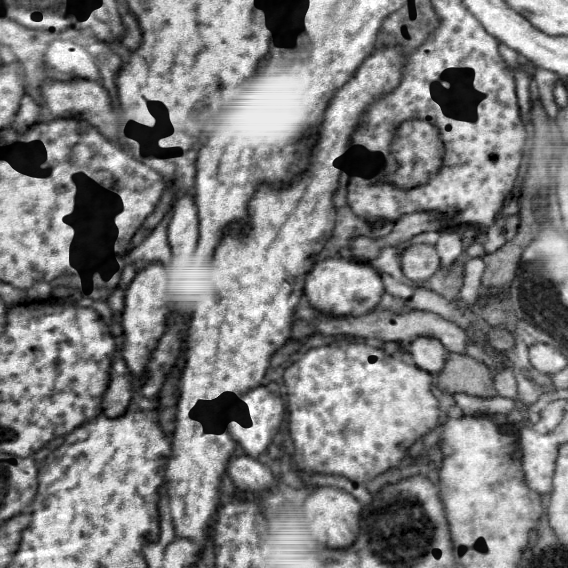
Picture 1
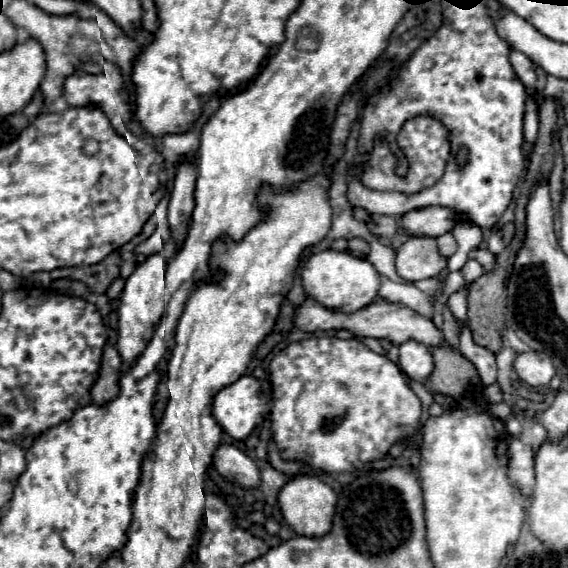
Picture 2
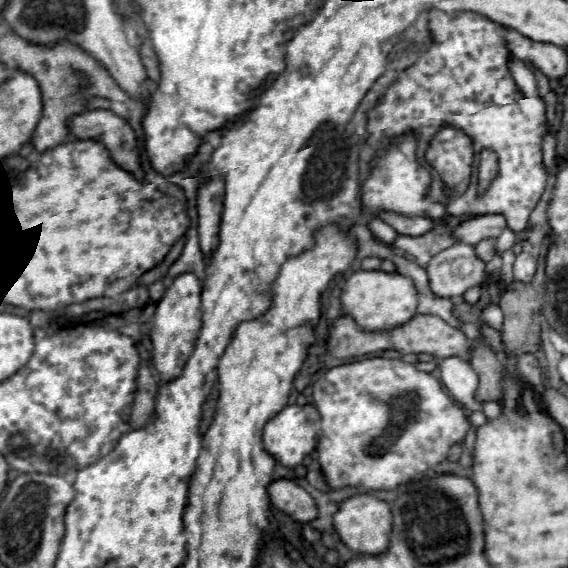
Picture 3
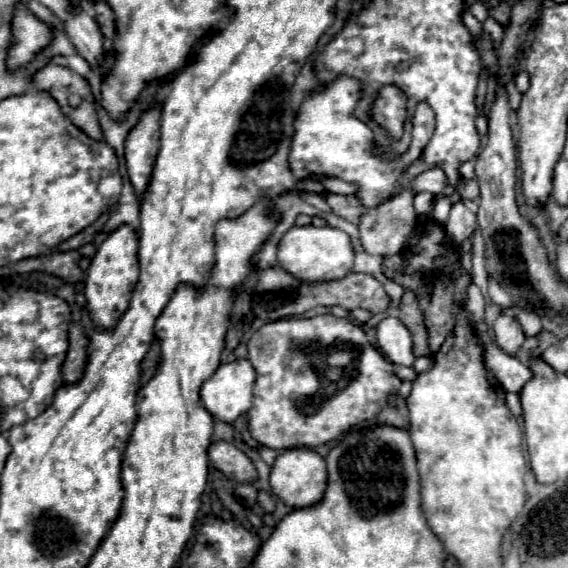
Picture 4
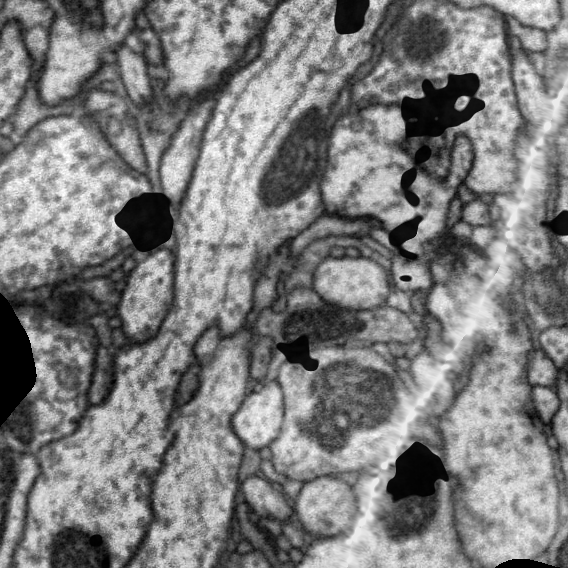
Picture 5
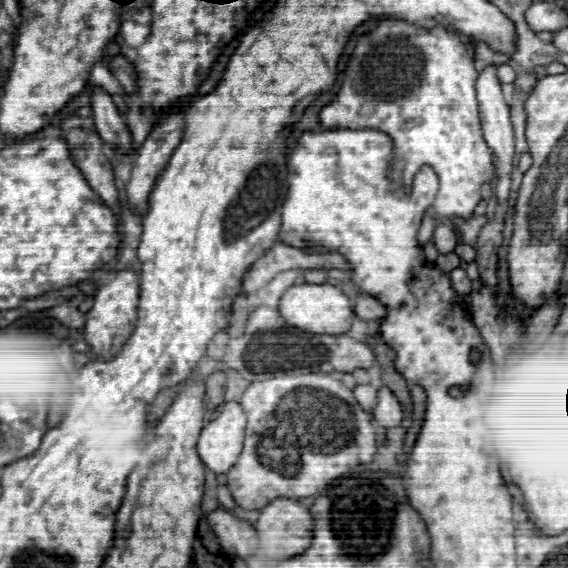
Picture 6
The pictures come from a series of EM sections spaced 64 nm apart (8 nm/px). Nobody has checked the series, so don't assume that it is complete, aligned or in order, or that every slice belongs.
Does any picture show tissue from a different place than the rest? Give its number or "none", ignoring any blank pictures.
none

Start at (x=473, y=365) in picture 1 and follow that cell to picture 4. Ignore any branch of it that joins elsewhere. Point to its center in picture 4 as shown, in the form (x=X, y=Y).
(x=410, y=315)

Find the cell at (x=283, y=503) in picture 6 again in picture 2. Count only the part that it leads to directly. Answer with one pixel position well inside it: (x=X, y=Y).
(x=308, y=504)

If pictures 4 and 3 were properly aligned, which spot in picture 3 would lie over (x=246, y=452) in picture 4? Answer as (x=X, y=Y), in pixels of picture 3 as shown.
(x=310, y=494)

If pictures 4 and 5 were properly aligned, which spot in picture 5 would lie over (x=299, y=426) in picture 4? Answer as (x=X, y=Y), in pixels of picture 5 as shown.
(x=327, y=458)

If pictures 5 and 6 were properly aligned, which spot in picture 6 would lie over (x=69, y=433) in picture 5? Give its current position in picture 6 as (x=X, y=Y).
(x=30, y=457)

